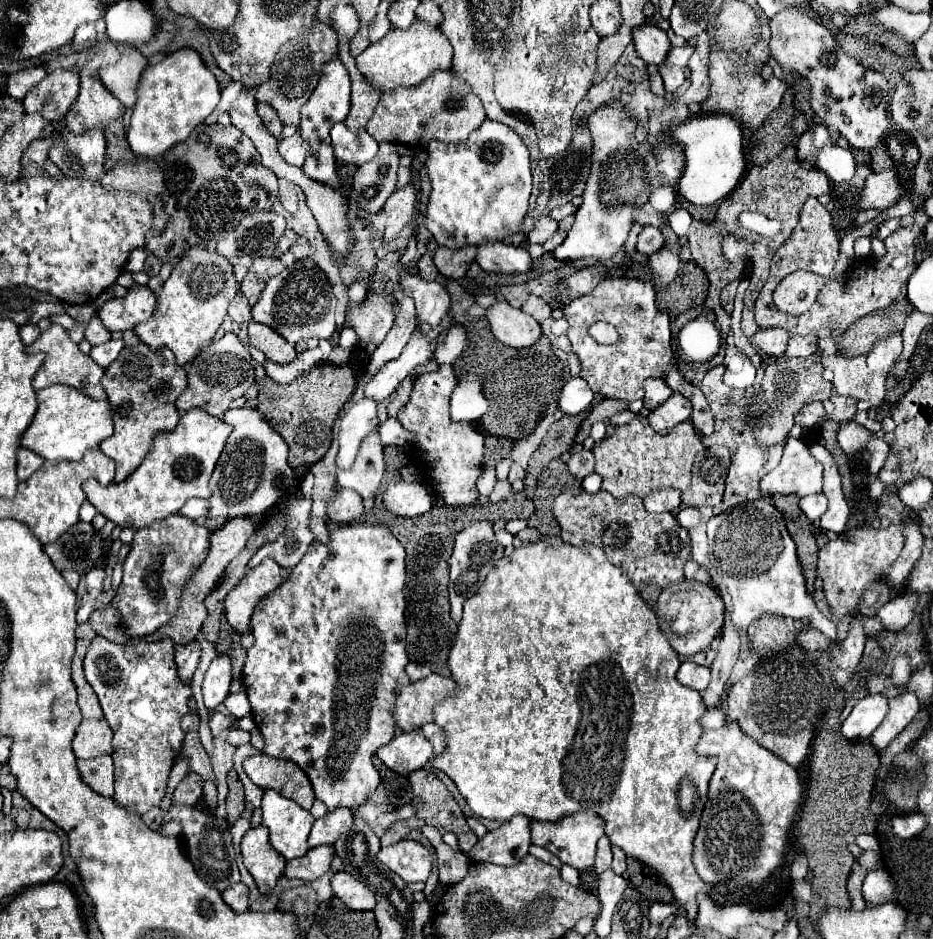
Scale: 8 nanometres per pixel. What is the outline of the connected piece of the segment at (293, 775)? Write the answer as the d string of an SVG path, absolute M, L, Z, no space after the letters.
M259 753L247 757L243 761L243 769L255 785L263 789L275 789L283 797L297 801L303 809L311 809L315 801L311 781L293 761Z

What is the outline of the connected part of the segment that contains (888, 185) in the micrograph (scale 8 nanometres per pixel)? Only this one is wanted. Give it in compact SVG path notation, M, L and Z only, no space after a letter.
M887 169L881 173L871 173L867 177L861 201L859 201L859 209L879 209L885 211L889 207L893 207L903 195L899 177L895 169Z

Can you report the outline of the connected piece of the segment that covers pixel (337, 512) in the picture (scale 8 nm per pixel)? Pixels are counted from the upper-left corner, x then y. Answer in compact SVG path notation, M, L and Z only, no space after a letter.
M337 489L335 497L329 501L327 517L335 523L359 521L363 513L363 499L353 489Z

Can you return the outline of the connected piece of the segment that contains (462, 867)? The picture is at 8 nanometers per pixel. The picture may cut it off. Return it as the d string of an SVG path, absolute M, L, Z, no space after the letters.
M425 825L425 827L421 827L421 831L429 839L429 843L435 847L439 881L443 885L459 883L469 869L469 857L463 851L455 851L449 845L445 845L443 839L441 839L441 833L437 829L431 829L429 825Z

